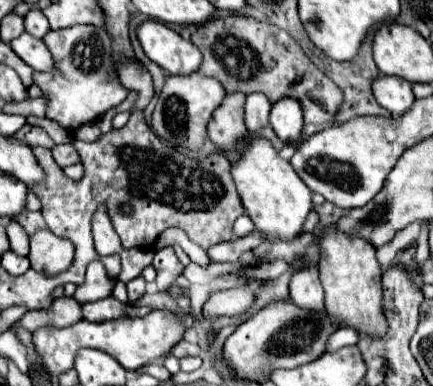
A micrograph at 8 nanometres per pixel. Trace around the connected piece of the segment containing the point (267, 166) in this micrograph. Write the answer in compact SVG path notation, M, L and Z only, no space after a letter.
M251 137L241 151L241 159L231 167L237 191L255 229L269 241L293 241L303 233L303 223L313 209L313 191L299 179L289 161L281 159L263 137Z

